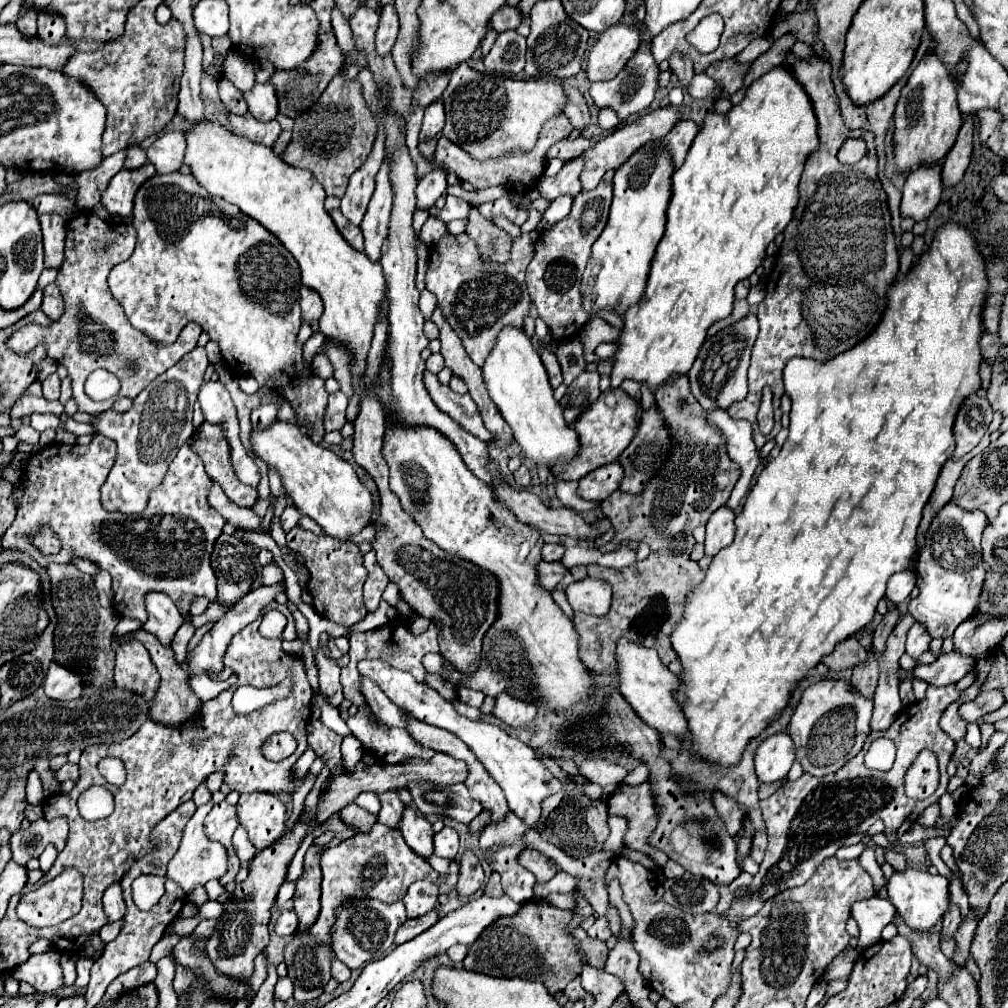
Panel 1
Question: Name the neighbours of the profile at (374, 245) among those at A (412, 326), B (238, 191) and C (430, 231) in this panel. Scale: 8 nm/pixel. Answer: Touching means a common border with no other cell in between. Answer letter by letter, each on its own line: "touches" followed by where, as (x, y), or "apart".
A: touches (392, 196)
B: touches (370, 258)
C: apart

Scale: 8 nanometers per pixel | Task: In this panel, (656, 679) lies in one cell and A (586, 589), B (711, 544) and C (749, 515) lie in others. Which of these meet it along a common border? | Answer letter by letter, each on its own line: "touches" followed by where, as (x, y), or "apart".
A: apart
B: apart
C: touches (680, 706)

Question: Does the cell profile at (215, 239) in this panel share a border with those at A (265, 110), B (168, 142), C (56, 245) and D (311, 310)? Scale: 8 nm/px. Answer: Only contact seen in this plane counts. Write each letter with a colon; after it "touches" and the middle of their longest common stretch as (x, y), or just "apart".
A: apart
B: touches (167, 173)
C: apart
D: touches (299, 303)

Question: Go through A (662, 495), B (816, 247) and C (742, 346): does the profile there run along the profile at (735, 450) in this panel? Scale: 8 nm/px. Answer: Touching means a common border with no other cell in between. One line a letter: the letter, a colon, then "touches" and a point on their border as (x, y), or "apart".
A: touches (727, 454)
B: touches (739, 419)
C: touches (717, 408)

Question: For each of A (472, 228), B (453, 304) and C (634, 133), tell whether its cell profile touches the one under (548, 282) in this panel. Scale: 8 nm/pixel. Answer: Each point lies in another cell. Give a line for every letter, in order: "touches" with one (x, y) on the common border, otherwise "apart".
A: apart
B: touches (527, 267)
C: touches (600, 180)

